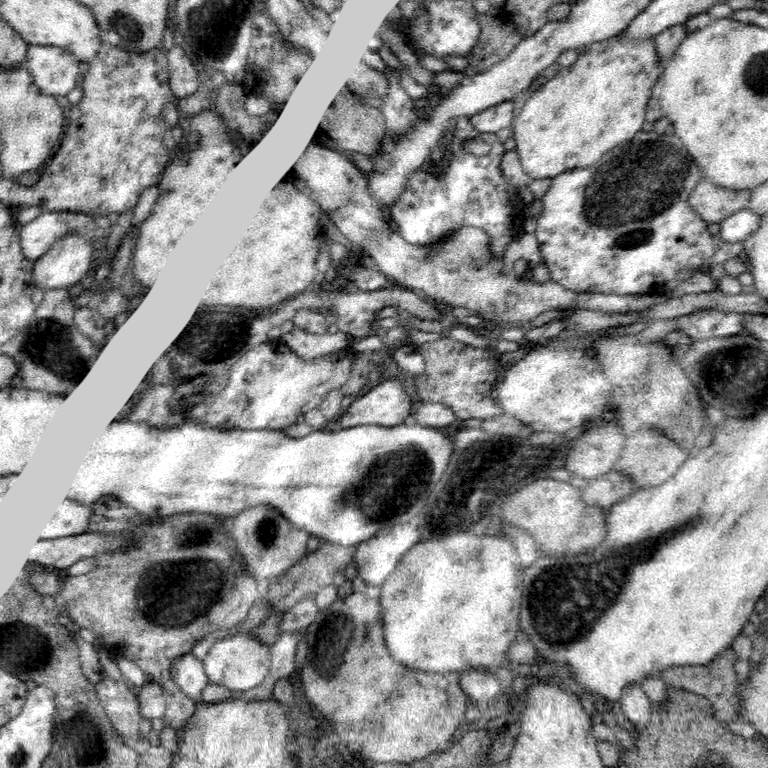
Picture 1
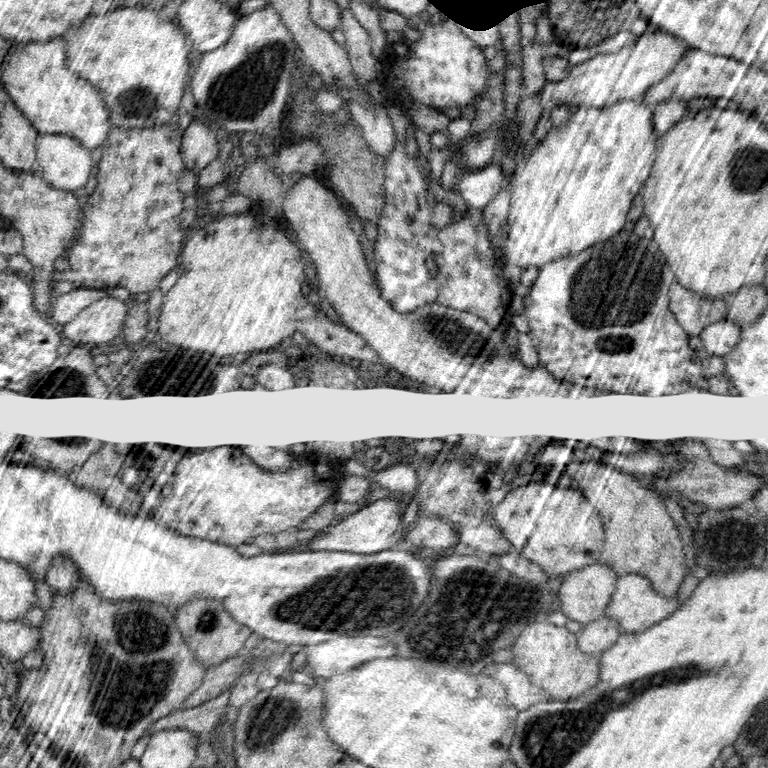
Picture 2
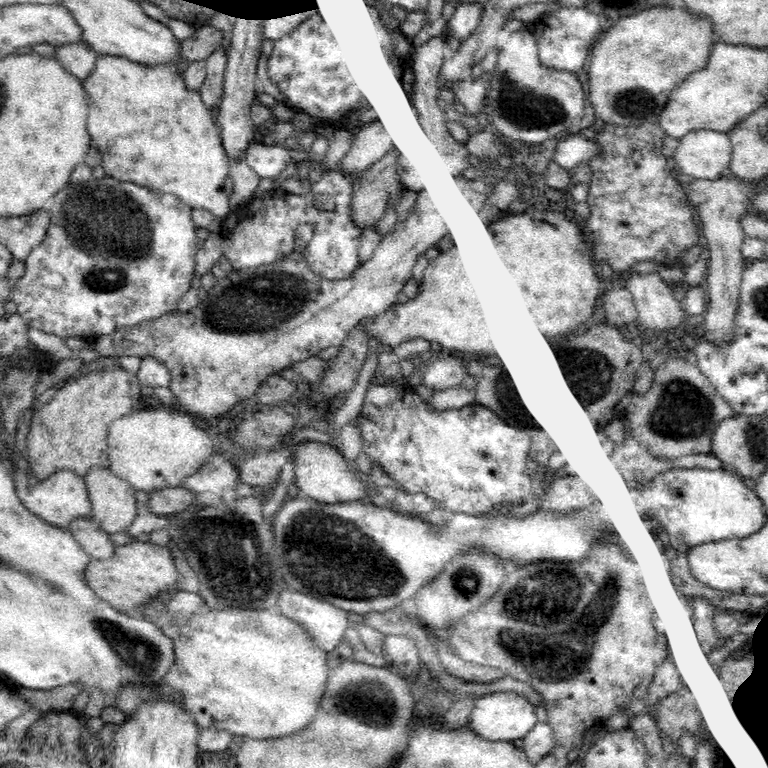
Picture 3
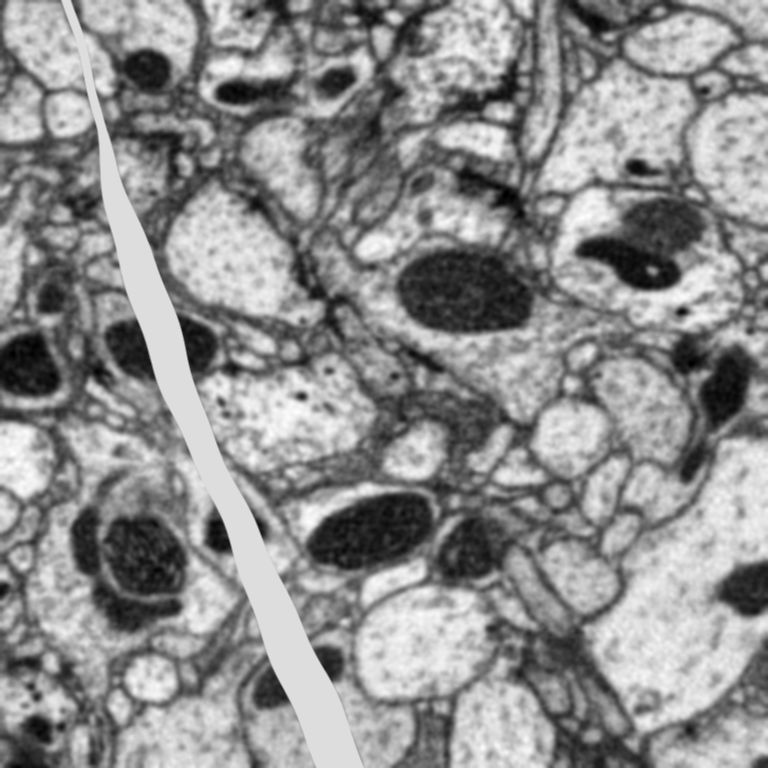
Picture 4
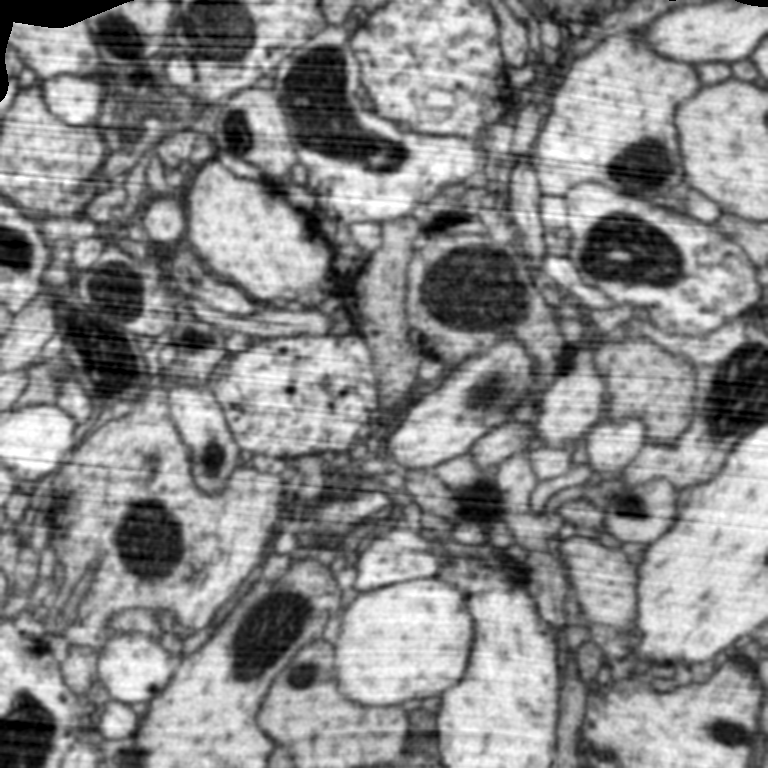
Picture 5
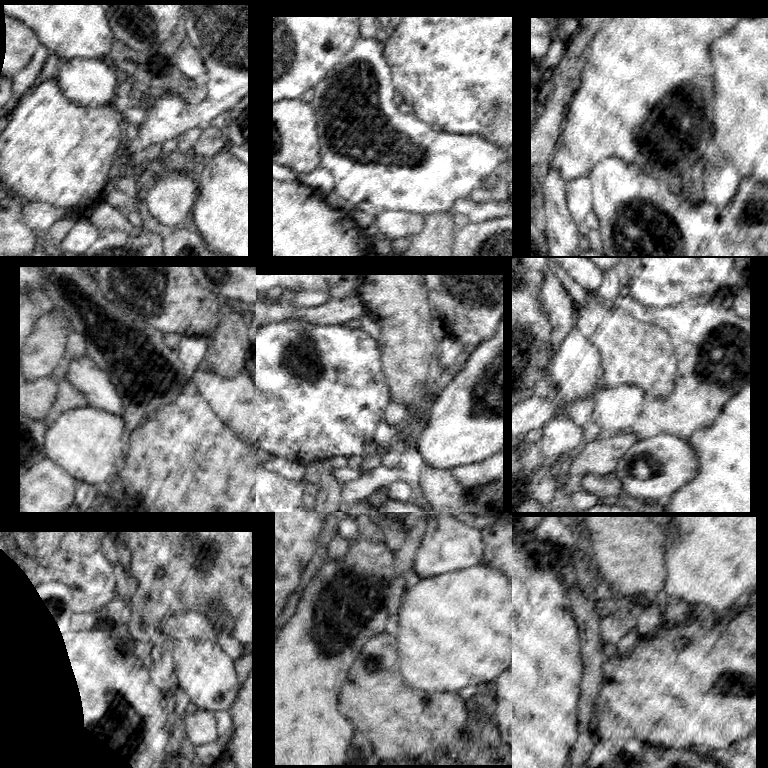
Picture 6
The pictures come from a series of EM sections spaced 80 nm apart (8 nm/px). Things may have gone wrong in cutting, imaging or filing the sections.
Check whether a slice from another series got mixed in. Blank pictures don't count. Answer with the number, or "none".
none

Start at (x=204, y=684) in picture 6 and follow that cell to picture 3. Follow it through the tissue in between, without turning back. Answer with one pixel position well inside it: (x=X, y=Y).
(x=499, y=717)

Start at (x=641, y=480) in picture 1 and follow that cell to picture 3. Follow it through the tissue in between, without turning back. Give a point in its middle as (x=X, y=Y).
(x=60, y=498)

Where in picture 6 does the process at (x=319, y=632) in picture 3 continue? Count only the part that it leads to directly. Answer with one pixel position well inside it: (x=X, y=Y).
(x=447, y=545)

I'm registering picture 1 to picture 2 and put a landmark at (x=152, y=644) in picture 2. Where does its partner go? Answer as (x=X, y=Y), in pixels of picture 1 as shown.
(x=206, y=545)

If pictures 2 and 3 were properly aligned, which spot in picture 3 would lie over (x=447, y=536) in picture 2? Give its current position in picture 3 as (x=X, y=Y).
(x=259, y=477)

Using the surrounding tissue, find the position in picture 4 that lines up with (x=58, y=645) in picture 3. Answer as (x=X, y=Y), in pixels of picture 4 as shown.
(x=633, y=677)

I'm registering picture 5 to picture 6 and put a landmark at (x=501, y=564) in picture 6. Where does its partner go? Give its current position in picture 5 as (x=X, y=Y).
(x=449, y=579)

